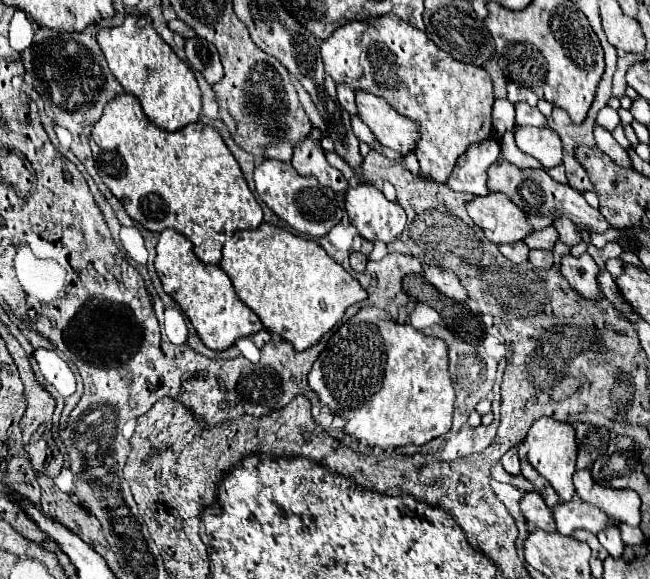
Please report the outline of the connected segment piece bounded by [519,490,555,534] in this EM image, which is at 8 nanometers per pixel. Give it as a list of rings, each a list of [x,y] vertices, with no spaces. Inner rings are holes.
[[[527,492],[521,498],[521,512],[525,516],[525,520],[529,522],[529,526],[533,528],[541,528],[545,532],[555,532],[555,520],[553,520],[553,512],[547,508],[547,504],[543,502],[539,492]]]

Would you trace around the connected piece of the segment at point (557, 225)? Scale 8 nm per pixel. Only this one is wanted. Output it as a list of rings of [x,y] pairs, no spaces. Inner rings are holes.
[[[559,218],[553,222],[553,228],[559,232],[559,240],[567,246],[575,246],[581,242],[581,232],[575,228],[573,222],[569,222],[567,218]]]

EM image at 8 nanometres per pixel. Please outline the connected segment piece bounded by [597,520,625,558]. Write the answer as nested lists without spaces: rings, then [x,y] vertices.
[[[609,520],[609,528],[605,532],[599,532],[599,542],[601,546],[609,552],[611,558],[621,558],[623,556],[623,550],[625,550],[625,544],[621,542],[621,536],[617,532],[617,520]]]

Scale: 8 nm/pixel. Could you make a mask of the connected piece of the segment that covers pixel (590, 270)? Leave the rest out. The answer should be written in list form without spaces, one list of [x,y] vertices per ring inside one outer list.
[[[587,252],[579,258],[565,256],[561,261],[560,271],[583,300],[591,300],[591,302],[599,300],[599,289],[596,283],[599,266]]]

